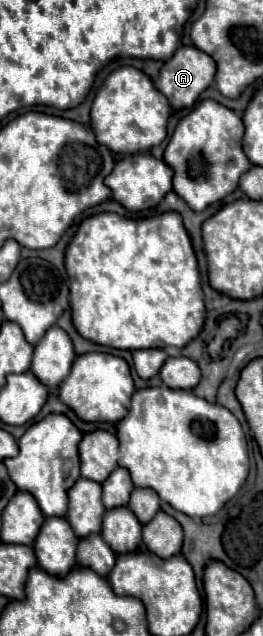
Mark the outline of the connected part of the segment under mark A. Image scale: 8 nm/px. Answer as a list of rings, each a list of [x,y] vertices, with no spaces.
[[[179,47],[161,67],[155,87],[169,99],[171,107],[191,107],[197,97],[213,83],[217,65],[197,47]]]

